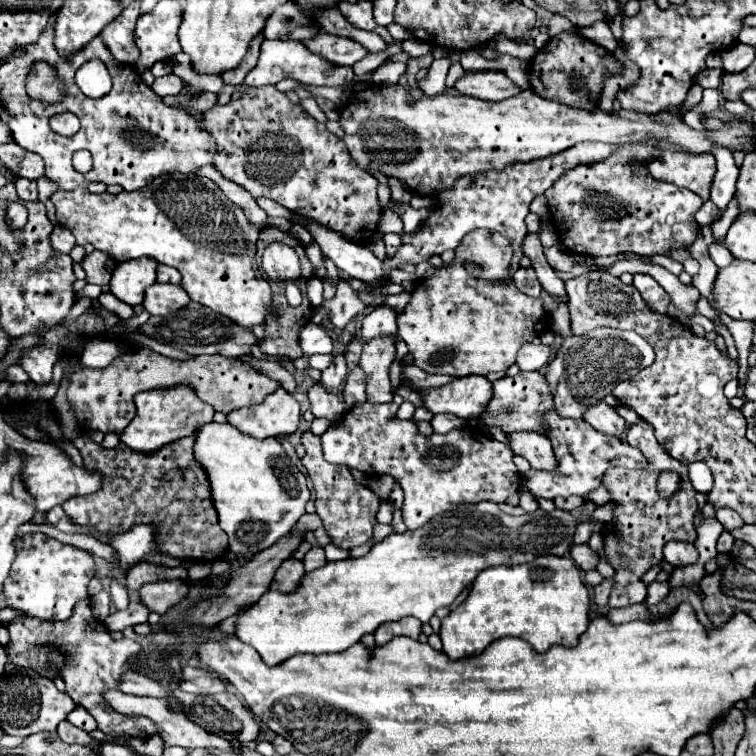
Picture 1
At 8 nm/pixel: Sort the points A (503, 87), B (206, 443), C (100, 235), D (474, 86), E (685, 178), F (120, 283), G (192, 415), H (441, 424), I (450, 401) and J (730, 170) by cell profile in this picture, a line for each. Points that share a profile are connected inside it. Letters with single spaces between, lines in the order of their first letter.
A D
B
C
E
F
G
H
I
J

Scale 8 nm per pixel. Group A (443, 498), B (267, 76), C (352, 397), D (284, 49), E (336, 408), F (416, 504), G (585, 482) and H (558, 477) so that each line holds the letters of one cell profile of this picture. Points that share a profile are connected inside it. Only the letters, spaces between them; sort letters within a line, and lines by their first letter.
A F
B D
C
E
G H

